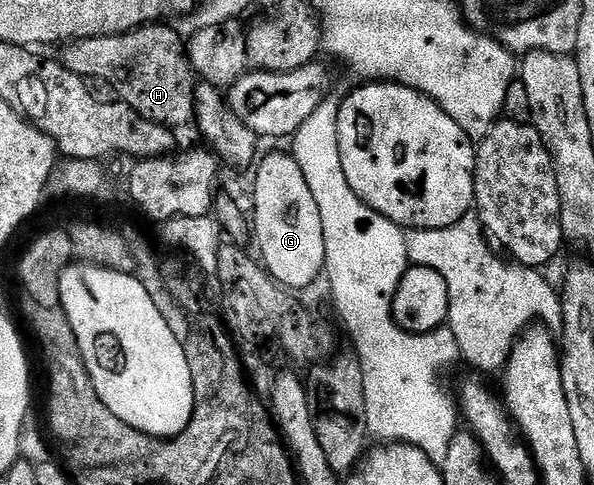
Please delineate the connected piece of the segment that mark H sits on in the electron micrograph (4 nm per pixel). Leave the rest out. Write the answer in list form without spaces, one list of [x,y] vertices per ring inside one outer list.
[[[151,23],[141,29],[131,29],[128,33],[113,33],[110,37],[89,37],[63,44],[60,49],[62,66],[81,78],[104,79],[109,86],[115,88],[115,95],[121,104],[127,105],[152,123],[178,131],[181,125],[189,126],[194,120],[196,74],[190,66],[183,34],[179,33],[177,28],[170,26],[169,29],[166,25],[169,24]]]

